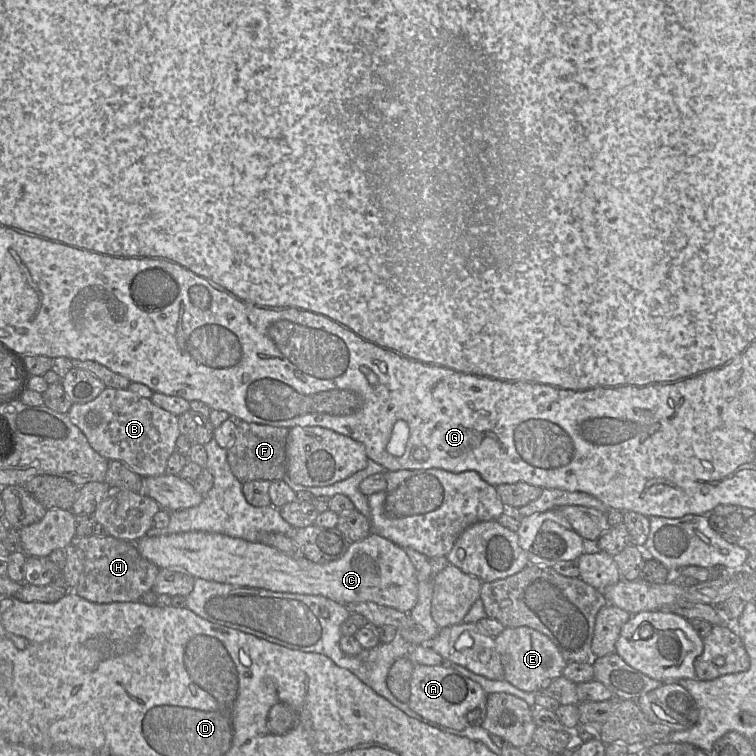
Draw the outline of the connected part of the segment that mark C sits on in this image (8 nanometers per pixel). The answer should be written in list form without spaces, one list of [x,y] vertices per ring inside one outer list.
[[[201,531],[145,535],[134,543],[138,552],[159,569],[180,569],[194,578],[209,581],[322,595],[342,605],[371,601],[402,612],[410,612],[418,599],[417,573],[407,553],[377,533],[352,542],[342,557],[326,563],[315,563],[305,557],[291,558],[262,542]]]

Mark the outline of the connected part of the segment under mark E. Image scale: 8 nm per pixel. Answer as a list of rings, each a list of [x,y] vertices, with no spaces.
[[[505,627],[494,638],[495,647],[504,669],[503,679],[522,691],[540,692],[552,680],[562,675],[568,663],[551,639],[530,627]]]

